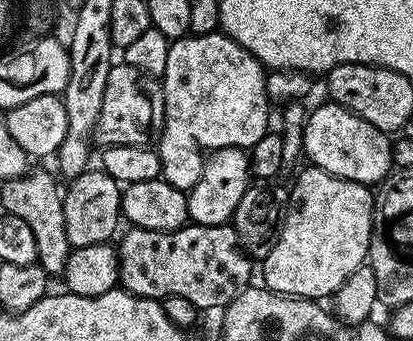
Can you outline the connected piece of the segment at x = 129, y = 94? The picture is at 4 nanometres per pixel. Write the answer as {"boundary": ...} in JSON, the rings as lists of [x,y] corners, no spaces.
{"boundary":[[[115,63],[108,74],[108,86],[104,86],[104,106],[100,106],[100,118],[94,127],[93,139],[99,145],[147,146],[157,141],[164,126],[164,94],[155,77],[145,76],[136,66]]]}

